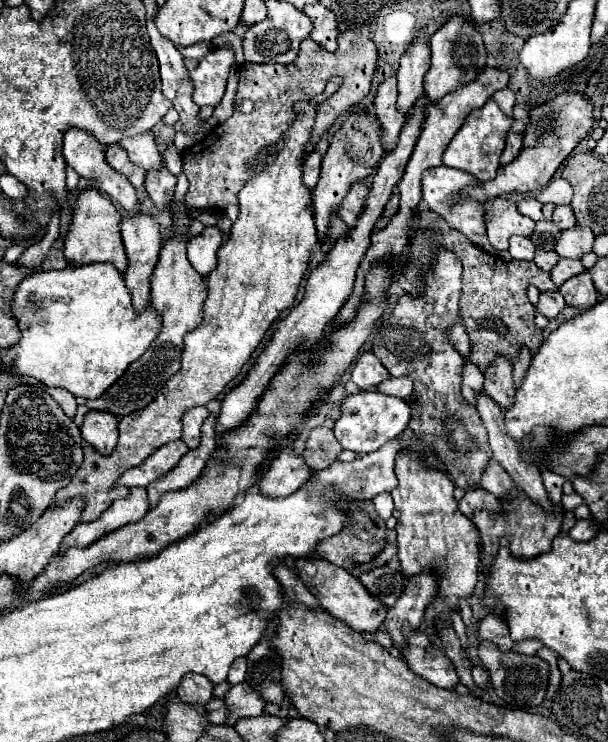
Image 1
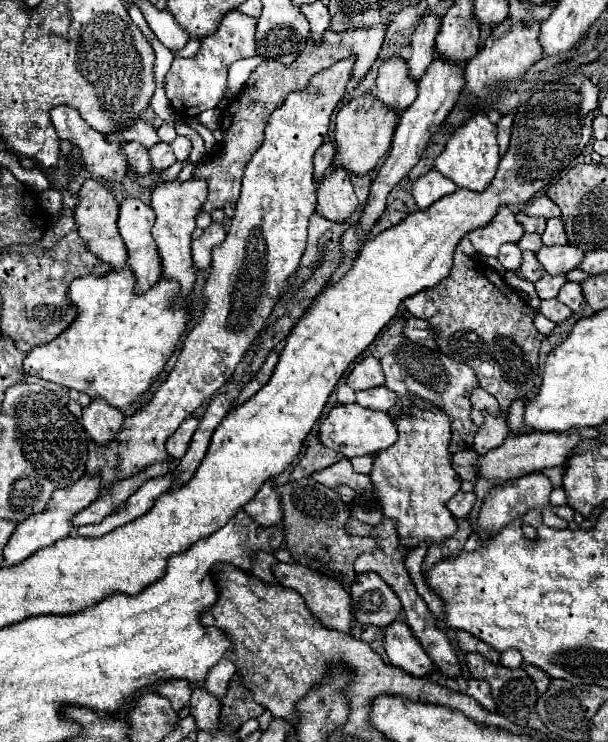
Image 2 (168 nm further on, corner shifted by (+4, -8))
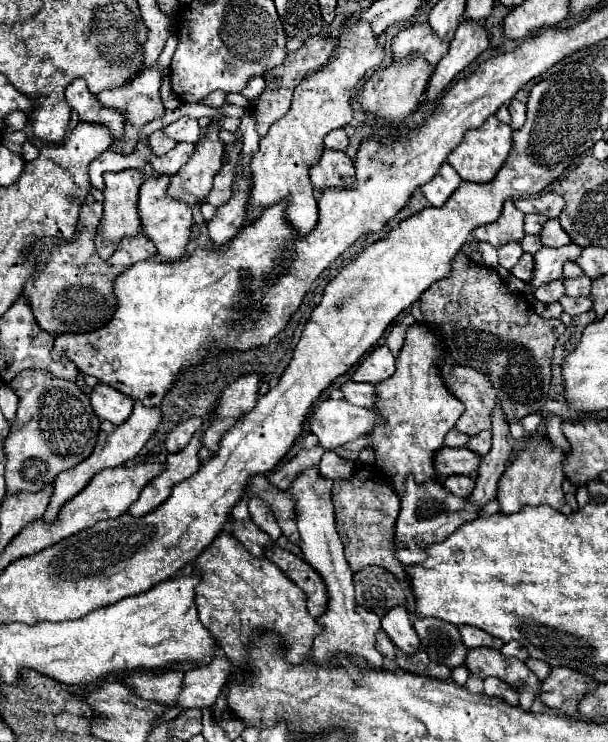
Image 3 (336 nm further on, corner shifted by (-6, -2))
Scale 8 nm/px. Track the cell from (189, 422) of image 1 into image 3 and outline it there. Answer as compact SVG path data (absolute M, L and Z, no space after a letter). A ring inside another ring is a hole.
M190 418L186 422L180 422L166 438L166 448L168 452L180 452L184 446L190 442L194 432L202 426L202 418Z

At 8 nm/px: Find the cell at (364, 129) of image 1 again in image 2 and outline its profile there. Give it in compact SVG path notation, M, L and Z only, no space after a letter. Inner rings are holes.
M370 94L346 102L336 116L336 128L334 128L336 154L334 154L332 170L344 168L348 174L358 174L358 176L374 170L390 150L392 134L396 128L396 116L398 114L392 114L384 104L380 104Z

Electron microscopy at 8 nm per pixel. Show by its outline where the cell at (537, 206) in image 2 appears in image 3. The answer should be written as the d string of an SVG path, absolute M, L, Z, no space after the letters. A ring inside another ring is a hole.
M542 192L530 198L516 200L516 208L524 214L544 214L548 218L558 218L564 208L564 200L554 192Z

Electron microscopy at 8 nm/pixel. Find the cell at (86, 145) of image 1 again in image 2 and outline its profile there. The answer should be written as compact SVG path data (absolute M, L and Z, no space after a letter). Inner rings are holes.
M56 106L52 110L52 122L54 122L54 128L58 132L58 138L60 140L66 140L70 142L74 148L78 148L80 152L80 158L82 158L82 164L84 168L94 176L94 178L104 178L104 180L110 180L114 186L120 186L122 180L126 178L126 158L122 156L122 150L118 144L110 144L106 142L106 138L96 132L94 128L90 128L82 118L80 114L70 108L70 106Z

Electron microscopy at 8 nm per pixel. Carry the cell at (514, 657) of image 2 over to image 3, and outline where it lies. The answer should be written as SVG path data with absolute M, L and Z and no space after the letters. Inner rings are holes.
M506 642L504 646L502 646L502 650L500 650L504 656L512 656L512 658L518 658L518 660L526 660L528 658L528 654L526 654L526 648L520 644L520 642Z

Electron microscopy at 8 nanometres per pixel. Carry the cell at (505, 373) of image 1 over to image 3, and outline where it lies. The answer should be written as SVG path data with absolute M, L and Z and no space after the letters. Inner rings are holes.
M482 432L478 436L472 436L466 444L466 448L470 448L472 452L480 454L480 456L486 456L490 452L490 444L492 444L492 434L490 432Z

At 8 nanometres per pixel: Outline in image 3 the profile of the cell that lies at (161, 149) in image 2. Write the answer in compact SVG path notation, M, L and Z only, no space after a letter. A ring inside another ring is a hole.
M180 118L176 122L172 122L170 126L164 128L164 132L174 138L176 142L196 142L198 136L200 136L200 126L198 126L198 120L196 118Z

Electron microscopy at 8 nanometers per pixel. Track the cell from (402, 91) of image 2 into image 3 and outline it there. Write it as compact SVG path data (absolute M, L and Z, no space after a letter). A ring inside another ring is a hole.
M420 22L410 26L408 30L400 30L392 40L392 52L394 60L402 60L412 54L422 54L432 66L438 64L438 60L446 54L448 42L442 42L434 30L430 30L430 22Z

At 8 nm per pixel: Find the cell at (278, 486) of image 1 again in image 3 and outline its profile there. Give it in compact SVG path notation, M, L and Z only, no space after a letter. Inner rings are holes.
M250 498L248 500L248 508L250 508L252 522L276 542L282 536L282 532L280 532L280 526L278 526L272 510L262 500L258 500L258 498Z

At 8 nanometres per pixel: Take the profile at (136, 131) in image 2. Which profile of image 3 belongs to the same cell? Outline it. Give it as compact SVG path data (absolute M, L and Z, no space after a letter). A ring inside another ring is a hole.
M170 34L170 38L166 40L166 46L164 46L164 52L160 54L158 62L154 66L144 66L142 68L142 74L138 74L138 78L132 78L126 86L120 86L120 88L114 88L114 90L102 90L98 94L98 100L106 106L112 106L112 108L118 108L118 106L124 106L124 108L118 108L120 114L126 118L128 124L132 126L144 126L148 122L152 122L154 118L160 118L164 116L164 106L160 102L160 82L162 82L162 72L168 70L170 66L170 60L176 52L176 46L178 46L178 36L176 34Z

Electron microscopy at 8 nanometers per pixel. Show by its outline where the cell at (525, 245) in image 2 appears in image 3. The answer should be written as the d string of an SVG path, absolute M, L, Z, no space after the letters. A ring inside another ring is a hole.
M524 236L522 242L520 242L520 246L522 246L524 252L528 252L528 254L536 254L536 252L542 248L542 242L540 242L538 236Z

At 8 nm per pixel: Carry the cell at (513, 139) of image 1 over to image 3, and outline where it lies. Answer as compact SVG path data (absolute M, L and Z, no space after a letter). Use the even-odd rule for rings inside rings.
M512 100L508 110L510 110L510 116L512 116L512 130L518 130L526 120L526 104L520 102L520 100Z

